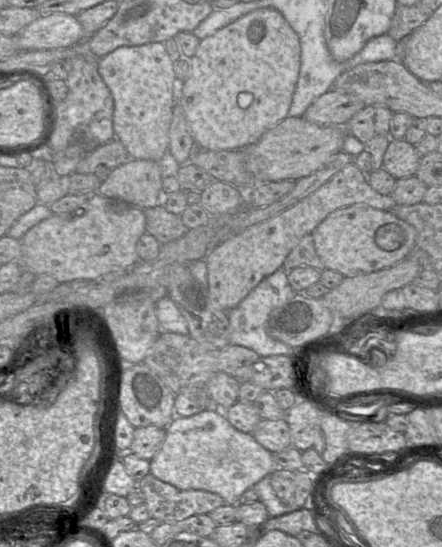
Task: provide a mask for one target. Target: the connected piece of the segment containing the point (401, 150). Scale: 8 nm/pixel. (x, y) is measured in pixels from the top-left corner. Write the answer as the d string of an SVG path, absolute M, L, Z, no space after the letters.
M391 139L383 157L382 168L396 179L416 175L421 155L405 139Z

